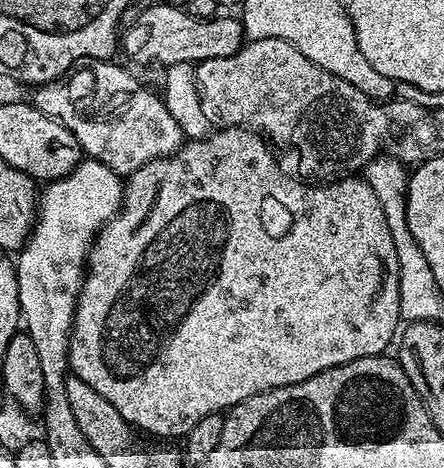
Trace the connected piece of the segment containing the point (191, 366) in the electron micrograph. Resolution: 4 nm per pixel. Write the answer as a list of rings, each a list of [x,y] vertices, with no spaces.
[[[220,127],[220,128],[217,128],[217,129],[216,129],[216,130],[215,130],[215,131],[212,131],[212,132],[209,132],[209,134],[208,134],[208,136],[207,136],[207,137],[204,137],[204,138],[203,138],[203,139],[202,139],[202,140],[200,140],[200,141],[193,141],[193,140],[191,140],[191,139],[188,139],[188,140],[185,140],[185,142],[184,142],[184,144],[183,144],[183,145],[181,145],[181,146],[180,146],[180,148],[179,148],[179,149],[177,149],[177,150],[176,150],[176,152],[175,152],[175,153],[173,153],[173,154],[172,154],[172,156],[171,156],[171,157],[163,157],[163,158],[162,158],[162,159],[158,159],[158,160],[157,160],[157,161],[151,161],[151,162],[150,162],[150,163],[146,163],[146,164],[145,164],[145,165],[144,165],[144,166],[142,166],[142,168],[140,168],[140,169],[139,169],[139,170],[138,170],[138,171],[134,171],[134,172],[133,172],[133,173],[130,173],[130,174],[127,174],[127,177],[126,177],[126,180],[125,180],[125,181],[124,181],[124,203],[123,203],[123,205],[121,205],[121,207],[120,207],[120,210],[118,210],[118,211],[117,211],[117,212],[116,212],[116,214],[115,214],[115,215],[114,215],[114,216],[112,216],[112,218],[110,218],[110,220],[108,220],[108,221],[107,221],[107,223],[105,223],[105,225],[104,225],[104,226],[103,226],[103,227],[102,227],[102,228],[101,228],[101,229],[100,229],[100,231],[99,231],[99,233],[97,233],[97,234],[96,234],[96,240],[95,240],[95,241],[93,241],[93,242],[92,242],[92,248],[91,248],[91,249],[89,249],[89,250],[88,250],[88,263],[87,263],[87,266],[86,266],[86,272],[85,272],[85,274],[84,274],[84,284],[83,284],[83,285],[81,285],[81,286],[80,286],[80,299],[79,299],[79,301],[77,301],[77,303],[76,303],[76,318],[74,318],[74,320],[73,320],[73,321],[72,321],[72,335],[71,335],[71,337],[69,337],[69,339],[68,339],[68,363],[69,363],[69,366],[70,366],[70,369],[71,369],[71,372],[72,372],[72,373],[73,373],[73,374],[75,374],[75,376],[77,376],[77,377],[81,377],[81,378],[82,378],[82,380],[84,380],[84,381],[85,381],[85,382],[86,382],[86,383],[90,383],[90,387],[94,387],[94,391],[98,391],[98,395],[102,395],[102,399],[106,399],[106,403],[110,403],[110,404],[111,404],[111,405],[112,405],[112,406],[113,406],[113,407],[114,407],[114,411],[118,411],[118,415],[122,415],[122,419],[123,419],[123,420],[124,420],[124,421],[126,421],[126,422],[128,422],[128,424],[129,424],[129,425],[131,425],[131,426],[133,426],[133,427],[135,427],[135,428],[136,428],[136,429],[137,429],[137,430],[140,430],[140,429],[145,429],[145,431],[146,431],[146,432],[148,432],[148,433],[153,433],[153,435],[154,435],[154,436],[156,436],[156,437],[176,437],[176,439],[182,439],[182,438],[183,438],[183,437],[184,437],[184,436],[185,436],[185,435],[186,435],[186,434],[188,434],[188,432],[190,432],[190,430],[191,430],[191,428],[193,428],[193,427],[194,427],[194,423],[198,423],[198,419],[204,419],[204,418],[205,418],[205,417],[206,417],[206,415],[210,415],[210,414],[211,414],[211,413],[220,413],[220,412],[221,412],[221,411],[227,411],[227,410],[230,410],[230,409],[232,409],[232,408],[234,408],[234,406],[235,406],[235,405],[237,405],[237,404],[238,404],[238,403],[242,403],[242,402],[243,402],[243,401],[245,401],[245,400],[246,400],[246,399],[250,399],[250,398],[251,398],[251,397],[253,397],[253,396],[254,396],[254,395],[258,395],[258,394],[259,394],[259,393],[265,393],[265,392],[266,392],[266,391],[270,391],[270,390],[271,390],[271,389],[277,389],[277,388],[278,388],[278,387],[286,387],[286,386],[287,386],[287,385],[293,385],[293,384],[294,384],[294,383],[302,383],[302,382],[303,382],[303,381],[305,381],[305,380],[306,380],[306,379],[310,379],[310,378],[311,378],[311,377],[313,377],[313,376],[314,376],[314,375],[318,375],[318,374],[319,374],[319,373],[321,373],[321,372],[322,372],[322,371],[326,371],[326,370],[327,370],[327,369],[329,369],[329,368],[330,368],[330,367],[338,367],[338,366],[339,366],[339,365],[345,365],[345,364],[346,364],[346,363],[350,363],[350,362],[351,362],[351,361],[353,361],[353,360],[354,360],[354,359],[362,359],[362,358],[363,358],[363,357],[378,357],[378,356],[381,356],[381,355],[384,355],[384,354],[387,354],[387,353],[388,353],[388,352],[389,352],[389,350],[388,350],[388,344],[390,344],[390,343],[391,343],[391,341],[392,341],[392,344],[393,344],[393,342],[395,342],[395,341],[396,341],[396,340],[397,340],[397,337],[398,337],[398,330],[399,330],[399,329],[400,329],[400,328],[401,328],[401,325],[402,325],[402,318],[401,318],[401,313],[400,313],[400,265],[399,265],[399,259],[398,259],[398,255],[397,255],[397,254],[396,254],[396,253],[395,253],[395,243],[394,243],[394,239],[393,239],[393,238],[392,238],[392,237],[391,237],[391,231],[390,231],[390,227],[389,227],[389,226],[388,226],[388,223],[387,223],[387,215],[386,215],[386,211],[385,211],[385,210],[384,210],[384,209],[383,209],[383,205],[382,205],[382,203],[380,203],[380,202],[379,202],[379,199],[378,199],[378,196],[377,196],[377,195],[375,195],[375,193],[374,193],[374,191],[373,191],[373,190],[372,190],[372,189],[371,189],[371,188],[370,188],[370,187],[369,187],[369,186],[368,186],[368,184],[367,184],[367,182],[366,182],[366,181],[365,181],[365,179],[364,179],[364,177],[363,177],[363,176],[360,176],[360,175],[345,175],[345,176],[343,176],[343,177],[341,177],[341,178],[339,178],[339,179],[332,179],[332,180],[329,180],[329,181],[328,181],[328,182],[327,182],[327,183],[312,183],[312,184],[309,184],[309,185],[312,185],[312,186],[310,186],[310,187],[309,187],[309,189],[304,189],[304,185],[303,185],[303,183],[304,183],[304,184],[305,184],[305,182],[304,182],[304,181],[303,181],[303,180],[300,180],[300,181],[301,181],[301,182],[300,182],[300,181],[295,181],[295,179],[294,179],[294,178],[292,178],[292,177],[291,177],[291,175],[290,175],[290,174],[288,174],[288,173],[283,173],[283,171],[282,171],[282,170],[280,170],[280,165],[279,165],[279,163],[278,163],[278,162],[276,162],[276,161],[275,161],[275,159],[274,159],[274,158],[272,158],[272,153],[271,153],[271,151],[272,151],[272,152],[273,152],[273,150],[272,150],[272,149],[271,149],[271,148],[270,148],[270,145],[269,145],[269,142],[268,142],[268,141],[267,141],[267,140],[265,140],[265,138],[264,138],[264,137],[263,137],[263,136],[261,136],[261,134],[258,134],[258,133],[253,133],[253,132],[252,132],[252,130],[251,130],[251,129],[242,129],[242,128],[239,128],[239,127]]]

